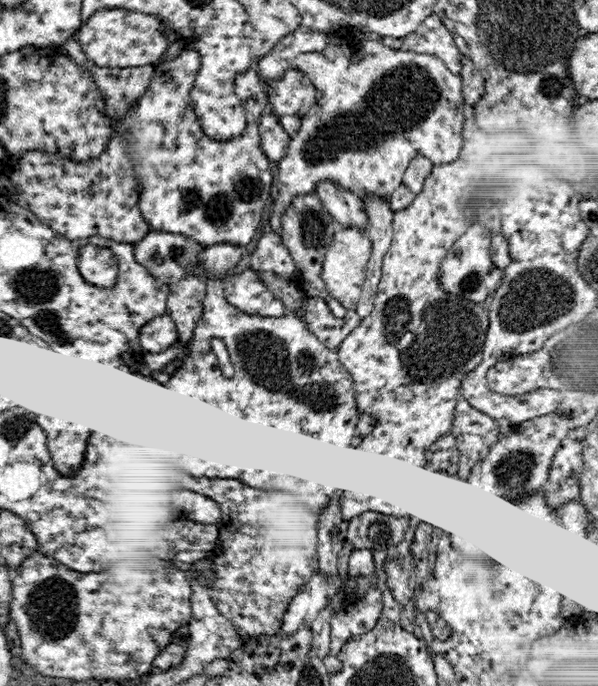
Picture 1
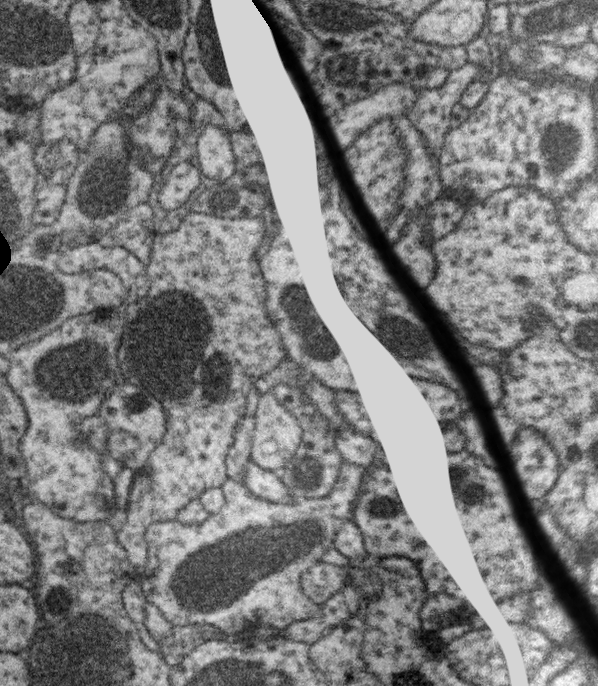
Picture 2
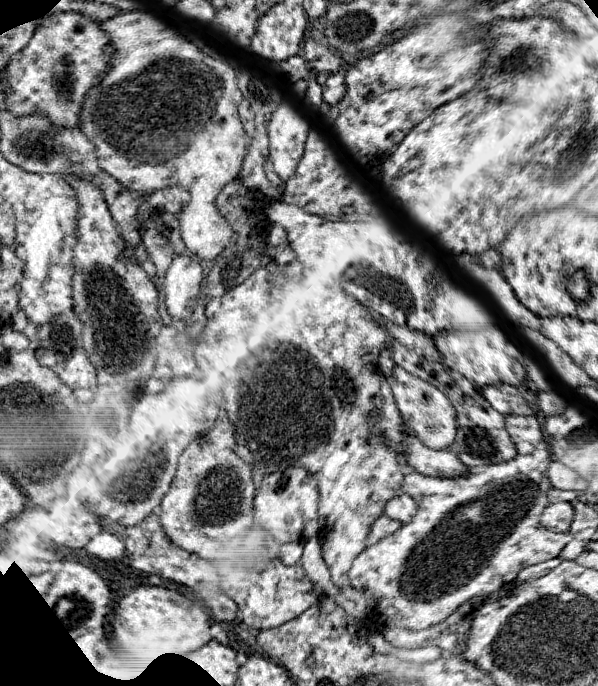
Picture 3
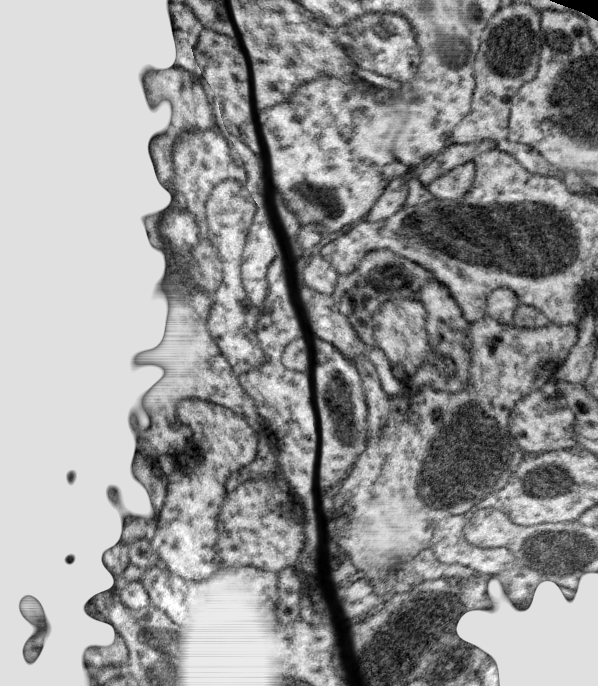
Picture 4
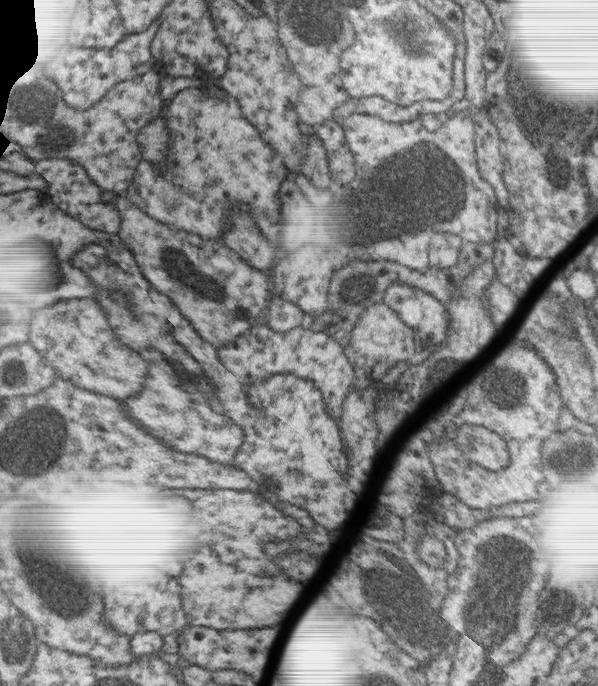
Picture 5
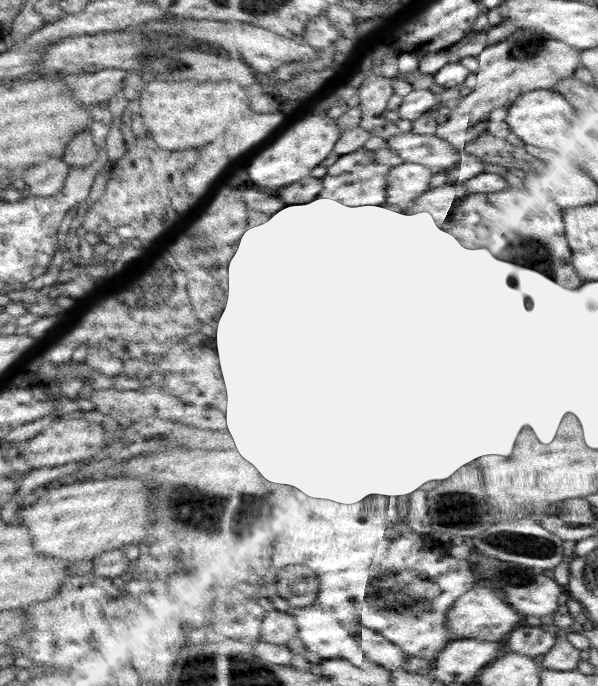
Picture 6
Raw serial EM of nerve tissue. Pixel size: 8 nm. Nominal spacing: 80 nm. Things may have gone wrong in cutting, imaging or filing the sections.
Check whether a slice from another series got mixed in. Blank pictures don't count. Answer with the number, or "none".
6

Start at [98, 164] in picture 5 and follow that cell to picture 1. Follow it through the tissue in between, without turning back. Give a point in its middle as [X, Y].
[38, 94]

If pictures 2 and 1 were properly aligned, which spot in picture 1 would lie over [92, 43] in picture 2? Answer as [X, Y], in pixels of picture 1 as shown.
[516, 684]

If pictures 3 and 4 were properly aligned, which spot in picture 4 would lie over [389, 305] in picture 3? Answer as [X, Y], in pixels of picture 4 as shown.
[357, 394]

